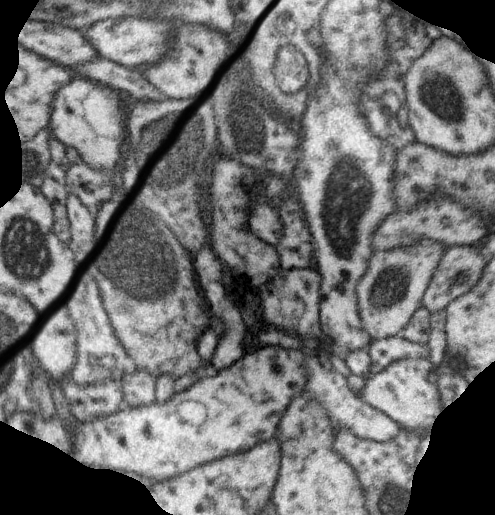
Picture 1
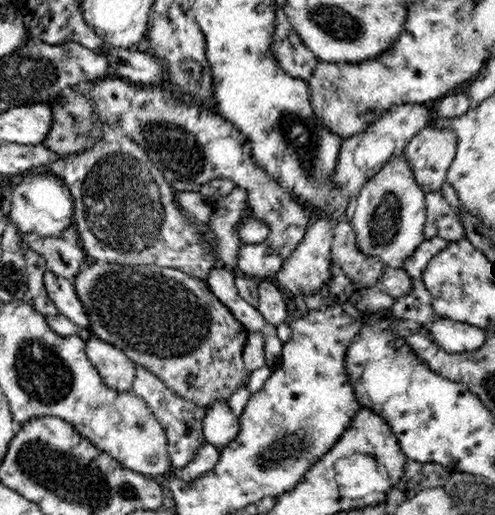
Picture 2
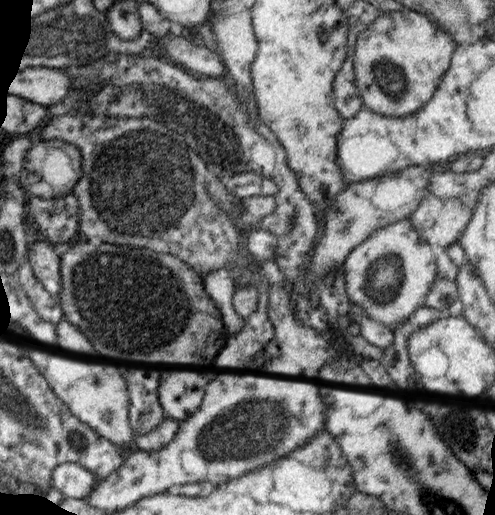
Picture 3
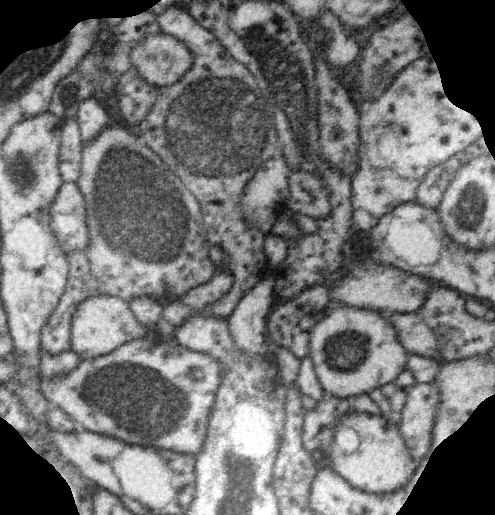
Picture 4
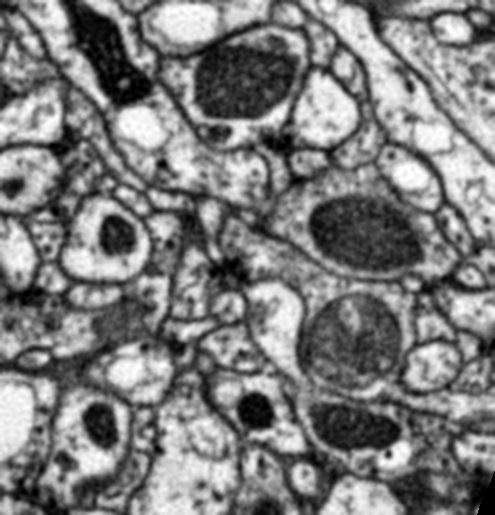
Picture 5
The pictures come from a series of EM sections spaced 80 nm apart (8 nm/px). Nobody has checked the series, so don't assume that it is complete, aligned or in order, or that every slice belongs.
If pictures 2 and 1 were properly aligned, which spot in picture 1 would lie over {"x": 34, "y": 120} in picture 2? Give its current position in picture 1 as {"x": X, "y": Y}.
{"x": 128, "y": 39}

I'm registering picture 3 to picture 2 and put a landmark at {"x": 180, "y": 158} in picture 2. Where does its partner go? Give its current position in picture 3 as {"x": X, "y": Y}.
{"x": 224, "y": 149}

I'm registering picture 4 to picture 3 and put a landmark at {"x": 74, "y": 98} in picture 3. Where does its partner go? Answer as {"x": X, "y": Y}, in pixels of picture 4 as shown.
{"x": 217, "y": 18}

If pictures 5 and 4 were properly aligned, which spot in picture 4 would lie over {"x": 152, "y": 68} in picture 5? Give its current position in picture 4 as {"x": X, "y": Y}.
{"x": 207, "y": 466}

